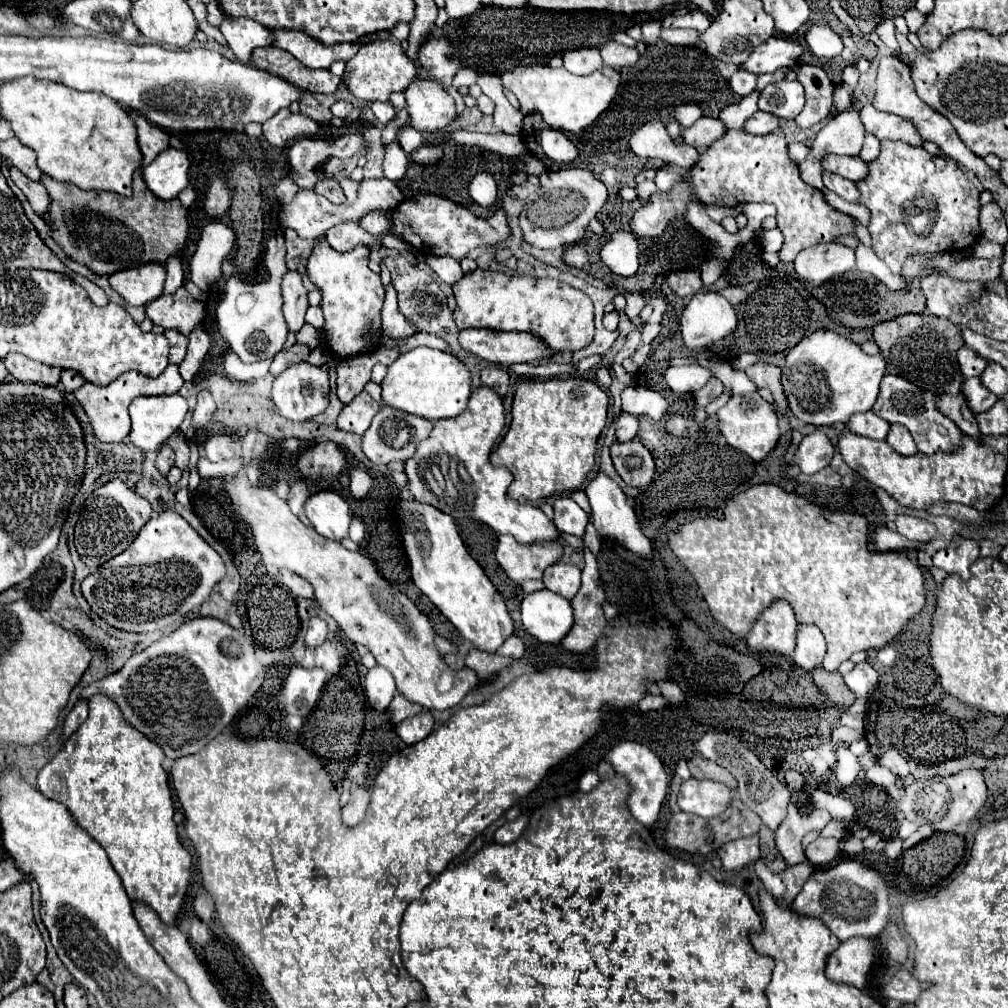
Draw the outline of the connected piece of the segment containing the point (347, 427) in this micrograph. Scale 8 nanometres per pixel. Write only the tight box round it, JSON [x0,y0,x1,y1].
[337,392,381,436]

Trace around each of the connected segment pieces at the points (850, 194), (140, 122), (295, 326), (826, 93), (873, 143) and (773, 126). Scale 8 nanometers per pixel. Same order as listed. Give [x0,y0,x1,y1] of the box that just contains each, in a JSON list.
[[823,172,859,202],[135,116,169,164],[281,270,309,332],[795,65,833,128],[859,134,881,162],[745,112,781,134]]

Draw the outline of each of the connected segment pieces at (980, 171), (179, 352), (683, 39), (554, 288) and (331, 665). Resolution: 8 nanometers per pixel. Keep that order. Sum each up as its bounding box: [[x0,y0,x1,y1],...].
[[871,56,999,180],[163,330,187,364],[660,28,699,46],[453,270,593,352],[301,640,341,676]]

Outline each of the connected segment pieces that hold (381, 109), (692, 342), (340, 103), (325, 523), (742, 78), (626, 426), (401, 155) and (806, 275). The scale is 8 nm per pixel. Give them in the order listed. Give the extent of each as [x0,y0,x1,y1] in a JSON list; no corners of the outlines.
[[371,102,397,126],[681,292,739,352],[331,100,353,118],[305,492,351,542],[731,70,757,96],[615,412,639,442],[384,140,407,182],[795,242,855,286]]

